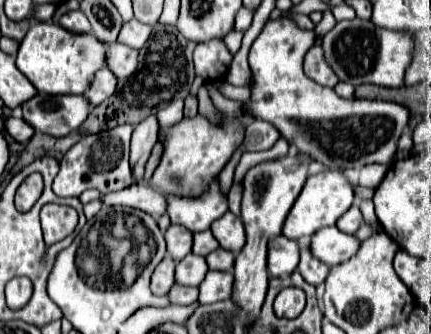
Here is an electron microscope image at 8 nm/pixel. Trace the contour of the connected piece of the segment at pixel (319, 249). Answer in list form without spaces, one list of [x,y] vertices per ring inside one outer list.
[[[324,227],[318,231],[318,235],[312,235],[310,249],[318,259],[322,259],[326,265],[340,265],[348,259],[352,259],[360,249],[360,239],[354,235],[346,235],[338,231],[338,227]]]

